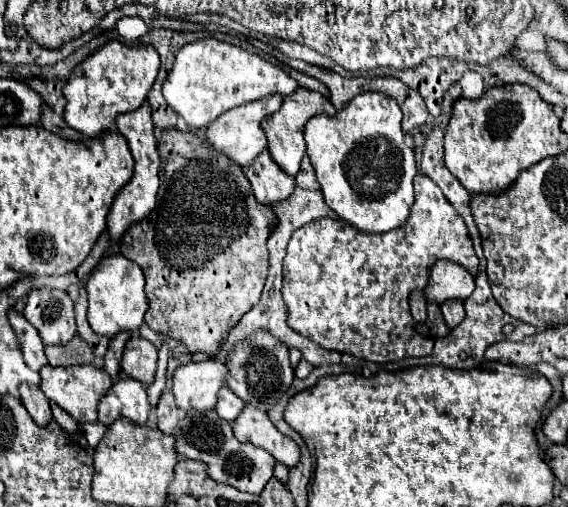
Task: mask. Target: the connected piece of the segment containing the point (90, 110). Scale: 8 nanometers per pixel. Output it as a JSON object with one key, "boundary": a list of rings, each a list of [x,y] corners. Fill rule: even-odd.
{"boundary":[[[109,41],[101,45],[97,51],[89,55],[89,59],[81,61],[63,89],[67,99],[63,119],[75,131],[97,137],[99,133],[113,129],[115,117],[125,111],[133,111],[141,107],[147,99],[147,93],[159,73],[159,55],[149,45],[123,45],[119,41]]]}

